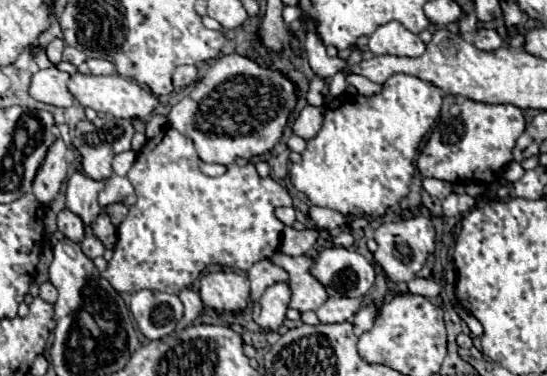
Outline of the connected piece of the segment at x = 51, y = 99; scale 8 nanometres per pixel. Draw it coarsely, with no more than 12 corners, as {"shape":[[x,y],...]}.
{"shape":[[57,67],[31,75],[29,95],[41,103],[71,107],[69,73]]}

